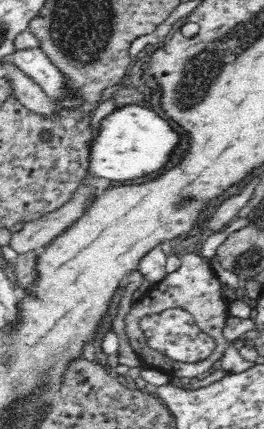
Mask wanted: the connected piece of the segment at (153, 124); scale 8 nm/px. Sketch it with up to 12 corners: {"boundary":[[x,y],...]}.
{"boundary":[[126,105],[101,120],[88,173],[139,184],[179,143],[167,119]]}

